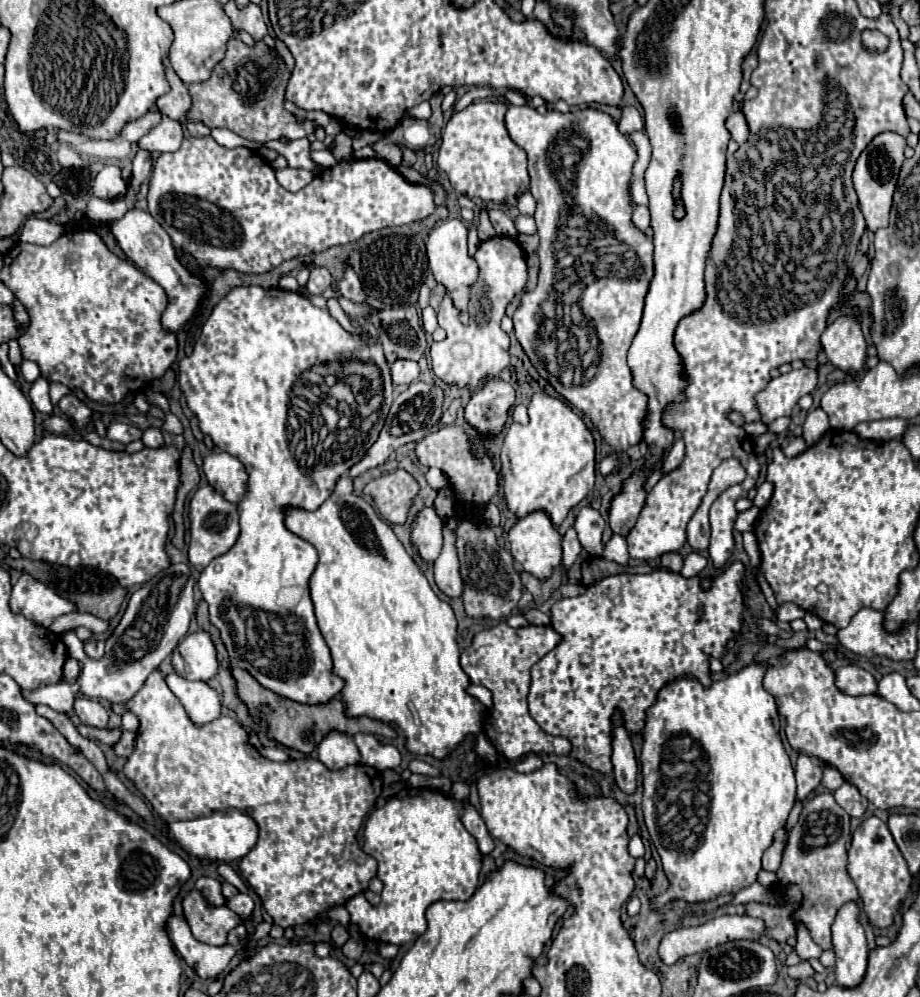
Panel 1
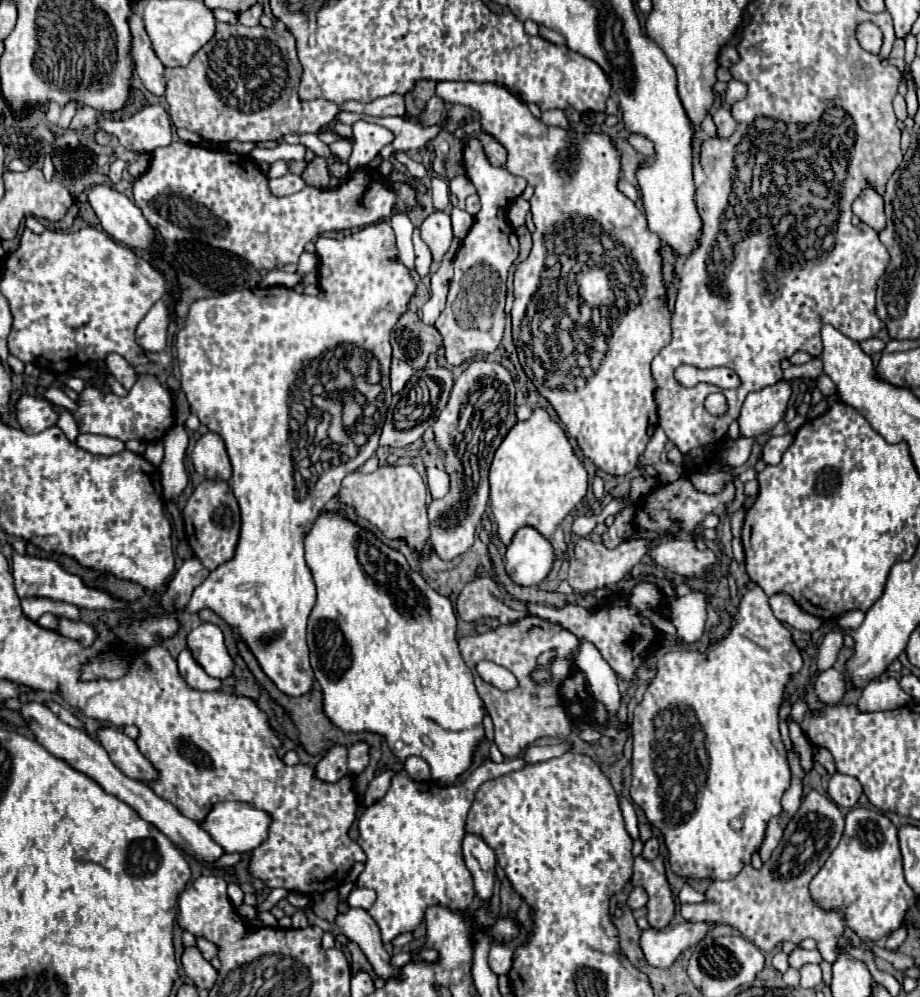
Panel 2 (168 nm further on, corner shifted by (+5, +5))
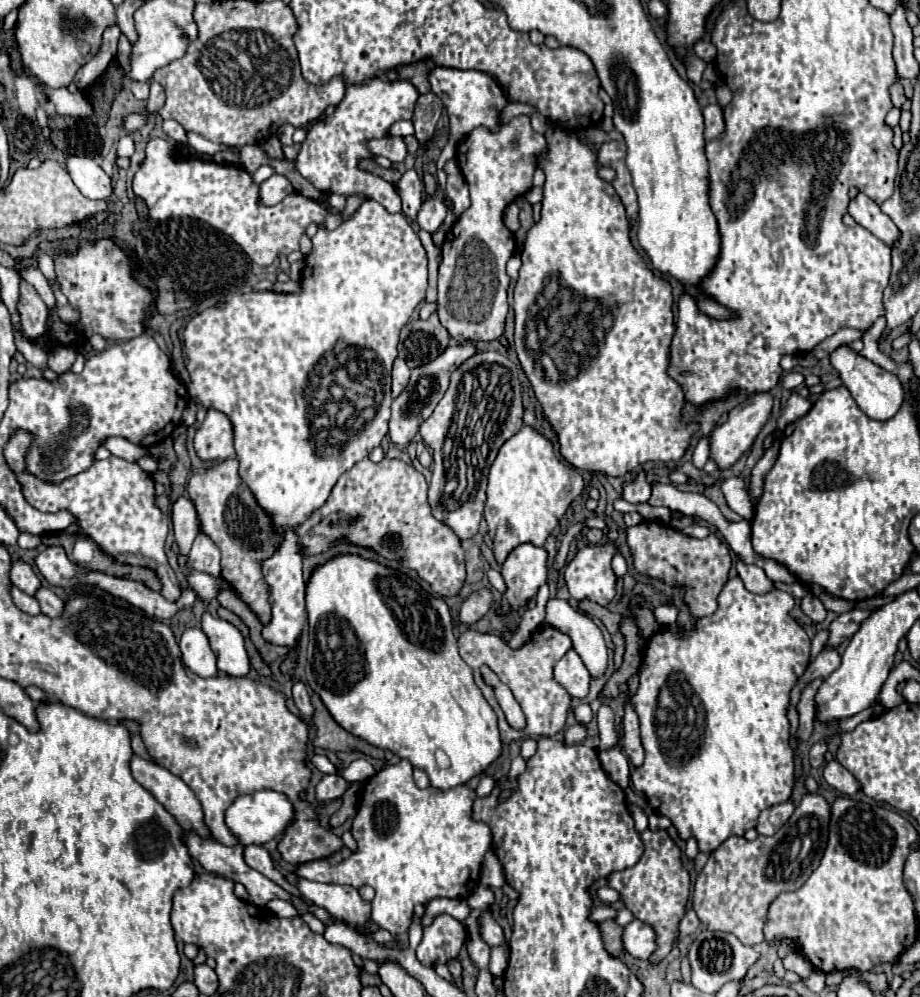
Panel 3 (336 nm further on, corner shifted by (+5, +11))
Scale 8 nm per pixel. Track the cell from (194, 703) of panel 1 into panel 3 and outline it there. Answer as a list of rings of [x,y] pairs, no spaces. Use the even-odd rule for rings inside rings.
[[[194,627],[186,629],[180,637],[180,651],[182,651],[182,663],[196,673],[198,677],[216,677],[216,657],[208,645],[208,639],[204,633]]]

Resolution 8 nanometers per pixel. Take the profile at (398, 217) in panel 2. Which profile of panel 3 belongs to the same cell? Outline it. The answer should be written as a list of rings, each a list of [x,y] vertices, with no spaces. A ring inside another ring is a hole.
[[[376,77],[364,85],[348,85],[346,97],[340,101],[334,115],[316,121],[308,129],[308,137],[302,143],[302,151],[296,159],[298,171],[320,191],[342,193],[346,197],[352,193],[364,193],[384,205],[388,213],[402,213],[402,201],[396,187],[368,171],[358,169],[356,165],[358,159],[370,157],[370,151],[364,145],[366,139],[384,137],[392,123],[400,119],[412,119],[416,99],[418,93],[414,85],[408,85],[408,81],[388,81]]]

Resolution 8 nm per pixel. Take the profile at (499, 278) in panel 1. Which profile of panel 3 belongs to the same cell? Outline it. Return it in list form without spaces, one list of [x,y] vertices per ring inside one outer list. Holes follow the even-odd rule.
[[[526,115],[514,117],[506,123],[500,133],[488,133],[488,129],[474,129],[466,139],[456,147],[458,167],[470,185],[472,205],[458,217],[452,229],[446,233],[442,243],[442,263],[438,271],[438,317],[440,323],[448,329],[450,337],[458,343],[464,341],[496,341],[504,333],[504,319],[508,313],[508,285],[506,261],[514,253],[514,233],[504,225],[504,209],[508,203],[524,195],[532,187],[532,173],[536,169],[534,155],[546,149],[546,141],[540,133],[530,127]]]

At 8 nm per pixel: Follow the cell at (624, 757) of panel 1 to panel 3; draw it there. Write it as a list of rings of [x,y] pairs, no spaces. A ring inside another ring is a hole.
[[[550,599],[546,603],[544,623],[570,635],[574,643],[574,651],[580,655],[590,675],[594,679],[604,677],[608,669],[608,647],[604,643],[602,631],[594,625],[590,617],[576,611],[562,599]]]

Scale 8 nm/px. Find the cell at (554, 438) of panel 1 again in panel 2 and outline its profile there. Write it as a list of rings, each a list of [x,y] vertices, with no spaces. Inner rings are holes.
[[[534,409],[532,417],[524,423],[516,423],[498,447],[490,467],[490,511],[498,525],[498,537],[508,545],[520,527],[534,527],[546,539],[556,531],[562,519],[584,499],[588,489],[588,475],[582,459],[572,451],[564,427],[550,419],[544,409]]]

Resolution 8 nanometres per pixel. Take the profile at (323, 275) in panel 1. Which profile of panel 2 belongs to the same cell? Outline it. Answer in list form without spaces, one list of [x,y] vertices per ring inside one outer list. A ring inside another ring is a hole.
[[[304,251],[298,261],[298,273],[310,273],[310,271],[316,271],[316,255]]]

